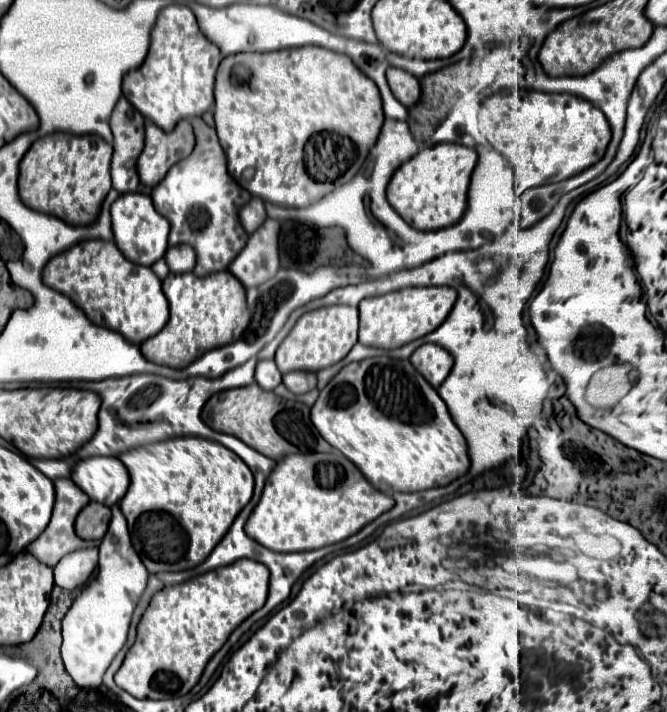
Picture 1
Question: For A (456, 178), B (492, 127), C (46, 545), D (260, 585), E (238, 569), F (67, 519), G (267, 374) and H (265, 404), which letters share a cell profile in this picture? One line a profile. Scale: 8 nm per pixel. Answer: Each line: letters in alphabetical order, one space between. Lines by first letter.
A
B
C F
D E
G
H

